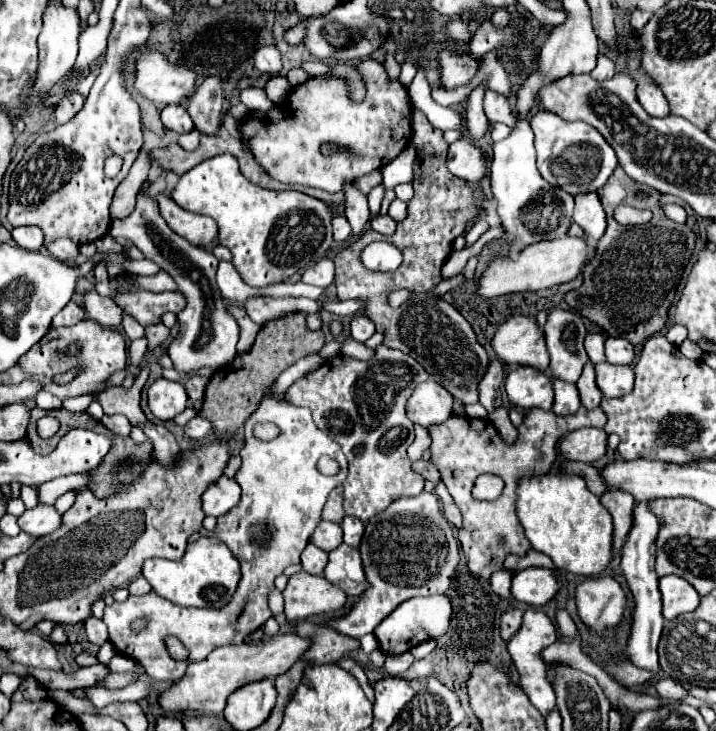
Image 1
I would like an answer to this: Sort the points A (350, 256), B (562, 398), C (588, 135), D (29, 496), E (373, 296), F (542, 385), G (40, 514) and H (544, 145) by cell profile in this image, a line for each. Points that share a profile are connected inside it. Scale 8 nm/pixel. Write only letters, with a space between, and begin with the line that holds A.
A E
B
C H
D
F
G

